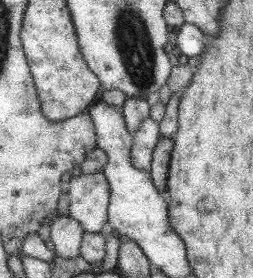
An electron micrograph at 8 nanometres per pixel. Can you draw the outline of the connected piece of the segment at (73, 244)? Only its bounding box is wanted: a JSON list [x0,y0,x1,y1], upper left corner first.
[51,216,85,259]

